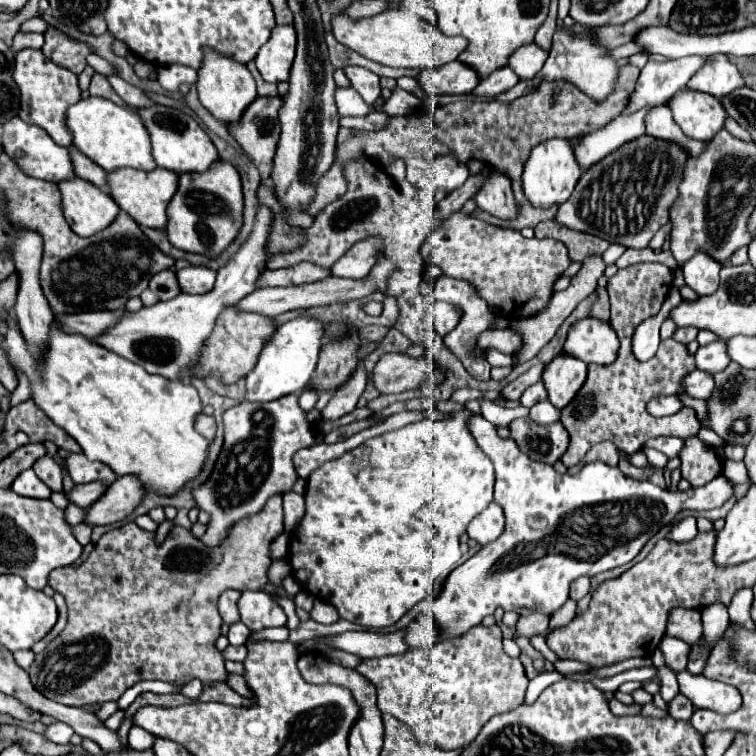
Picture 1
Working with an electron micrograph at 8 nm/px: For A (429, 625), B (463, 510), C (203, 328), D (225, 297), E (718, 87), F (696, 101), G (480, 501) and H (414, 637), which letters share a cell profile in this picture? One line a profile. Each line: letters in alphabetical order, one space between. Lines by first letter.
A H
B G
C D
E
F

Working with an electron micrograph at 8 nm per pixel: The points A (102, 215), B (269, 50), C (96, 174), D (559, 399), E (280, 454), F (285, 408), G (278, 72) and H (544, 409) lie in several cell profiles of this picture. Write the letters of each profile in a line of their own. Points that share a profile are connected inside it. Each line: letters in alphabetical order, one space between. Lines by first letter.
A
B G
C
D
E F
H

